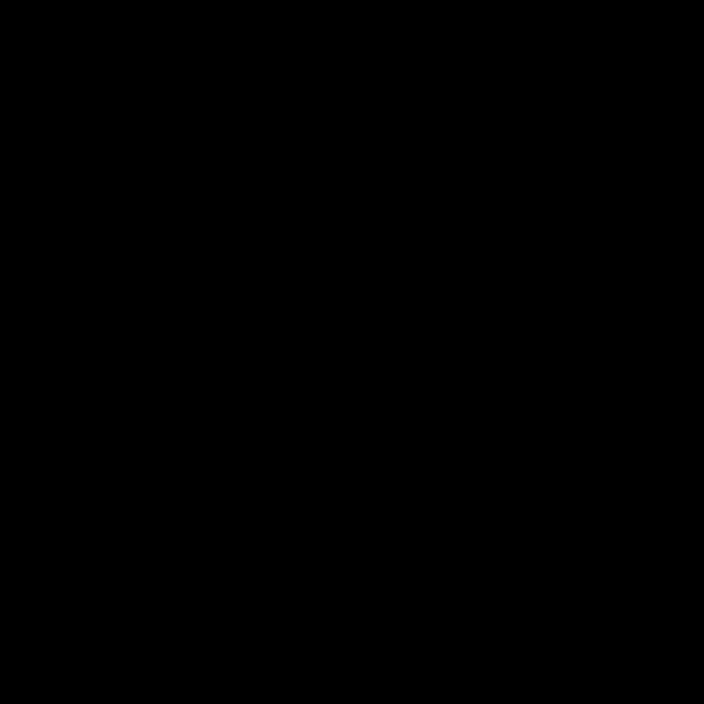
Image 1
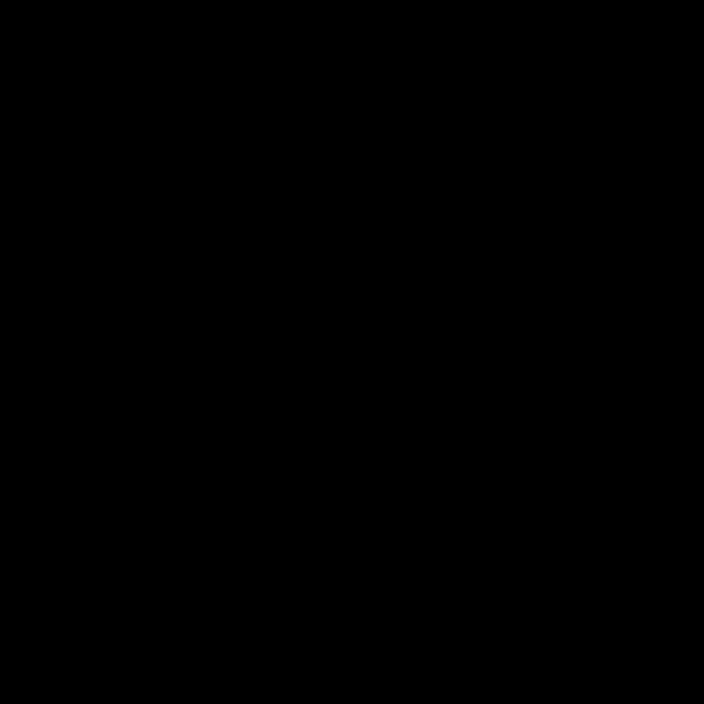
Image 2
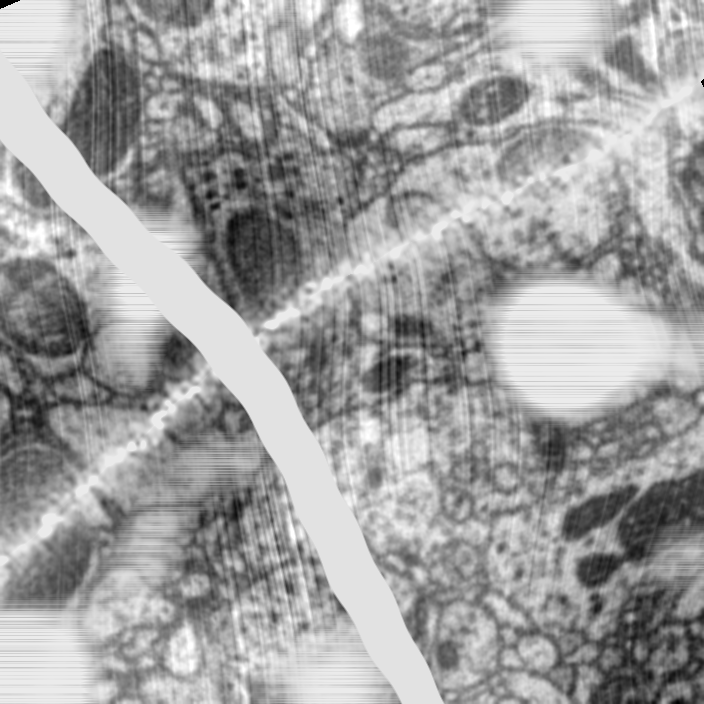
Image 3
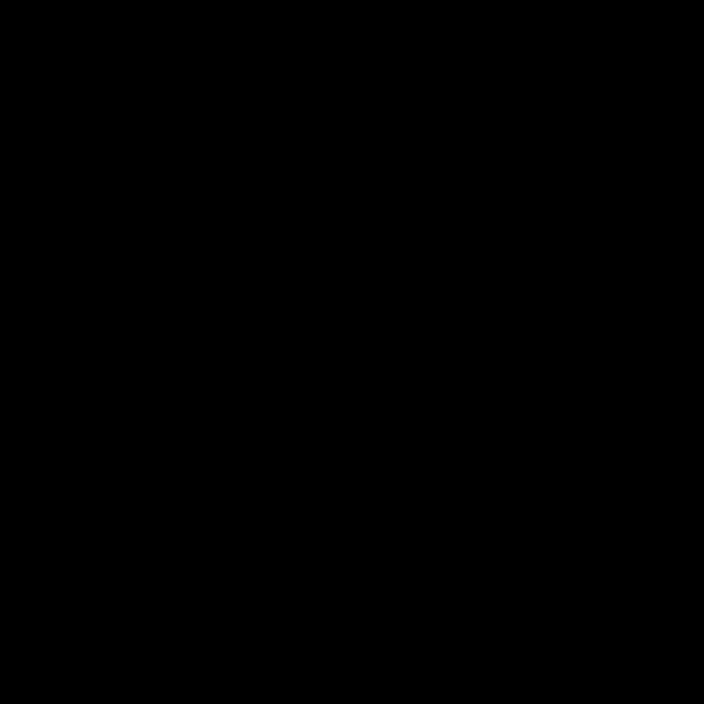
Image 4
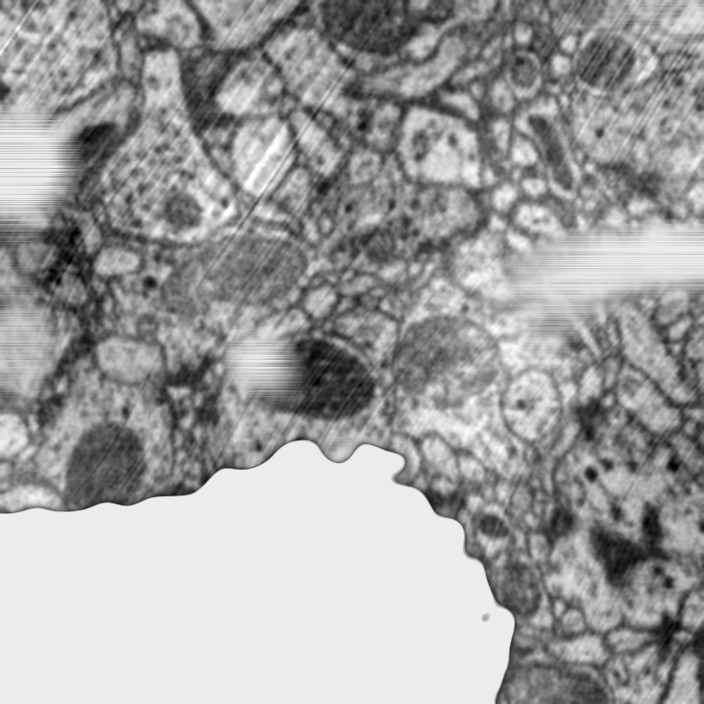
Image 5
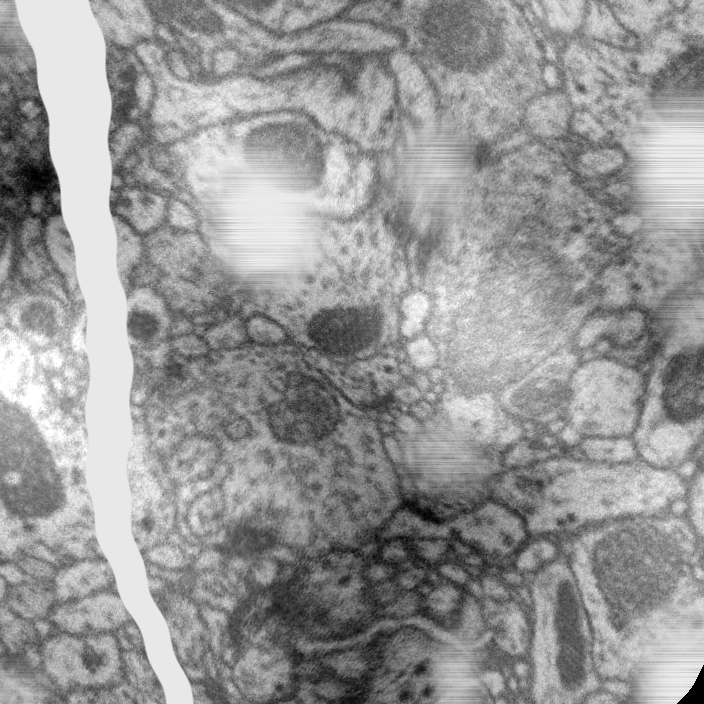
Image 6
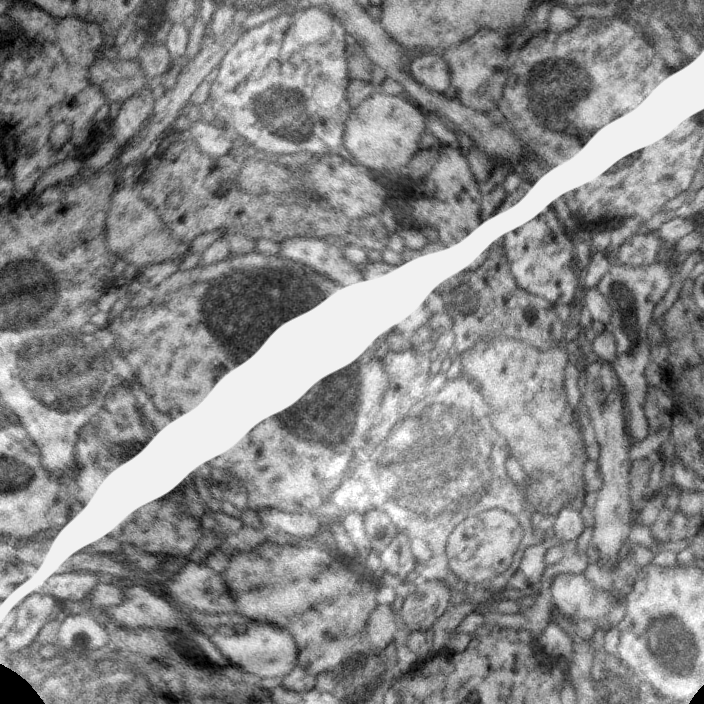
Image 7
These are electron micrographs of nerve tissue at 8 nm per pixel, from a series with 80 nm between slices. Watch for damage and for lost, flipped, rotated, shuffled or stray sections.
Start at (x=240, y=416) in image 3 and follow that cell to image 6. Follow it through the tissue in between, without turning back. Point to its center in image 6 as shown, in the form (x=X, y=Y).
(x=408, y=425)

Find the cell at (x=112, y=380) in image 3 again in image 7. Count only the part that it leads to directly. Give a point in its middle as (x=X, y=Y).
(x=382, y=131)

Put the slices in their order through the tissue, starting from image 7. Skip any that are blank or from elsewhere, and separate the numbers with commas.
7, 5, 6, 3

